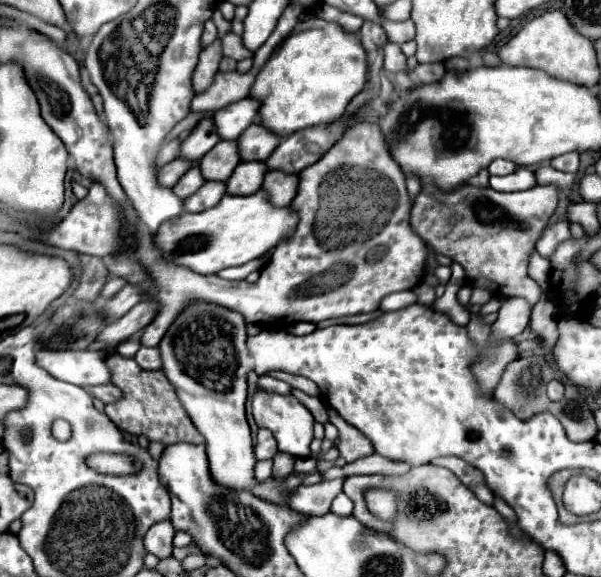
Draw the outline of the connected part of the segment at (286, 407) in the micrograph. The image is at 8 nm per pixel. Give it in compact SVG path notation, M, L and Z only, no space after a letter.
M258 389L252 399L252 415L254 415L254 421L258 427L264 427L274 435L274 439L278 443L278 451L288 453L296 459L306 459L312 455L310 443L314 439L314 435L312 435L314 417L300 401L296 401L294 395L278 395L278 393Z

